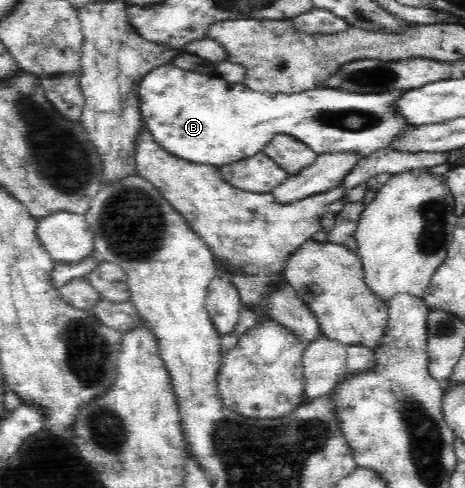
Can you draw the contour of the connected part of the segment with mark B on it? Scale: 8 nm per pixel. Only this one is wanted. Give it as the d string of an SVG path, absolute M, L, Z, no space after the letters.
M169 63L144 74L138 96L145 132L159 149L187 164L219 169L265 154L280 136L291 137L319 155L337 151L370 155L407 127L391 112L393 98L401 92L359 95L313 87L299 93L271 93Z

